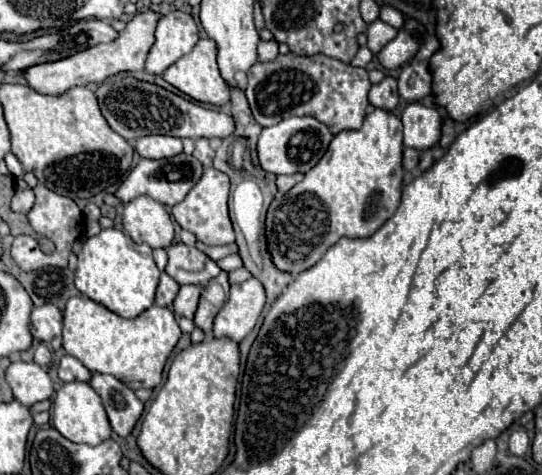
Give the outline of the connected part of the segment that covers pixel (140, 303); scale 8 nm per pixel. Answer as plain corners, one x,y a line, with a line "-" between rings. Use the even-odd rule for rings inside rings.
111,227
89,237
77,257
75,287
95,303
101,303
125,319
133,319
153,305
159,269
151,257
149,245
137,245
127,233

